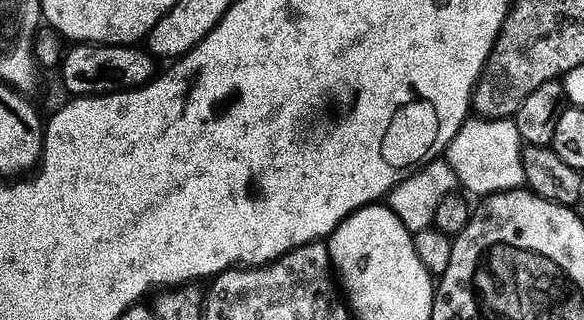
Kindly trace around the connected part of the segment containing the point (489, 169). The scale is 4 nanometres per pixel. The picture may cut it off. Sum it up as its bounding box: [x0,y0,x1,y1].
[445,116,526,196]

